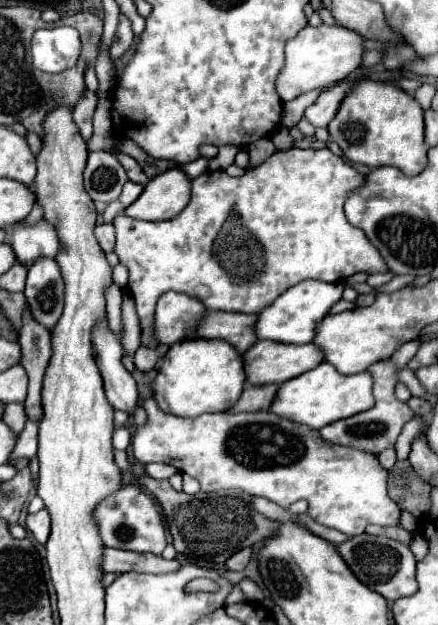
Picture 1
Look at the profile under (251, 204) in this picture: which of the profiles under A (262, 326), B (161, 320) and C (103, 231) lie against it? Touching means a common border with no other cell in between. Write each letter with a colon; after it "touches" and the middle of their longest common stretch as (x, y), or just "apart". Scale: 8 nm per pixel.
A: touches (288, 289)
B: touches (156, 303)
C: touches (114, 236)

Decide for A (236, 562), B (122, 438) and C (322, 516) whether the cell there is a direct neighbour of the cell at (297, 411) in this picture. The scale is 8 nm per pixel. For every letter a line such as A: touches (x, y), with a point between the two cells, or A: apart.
A: apart
B: apart
C: touches (293, 421)

